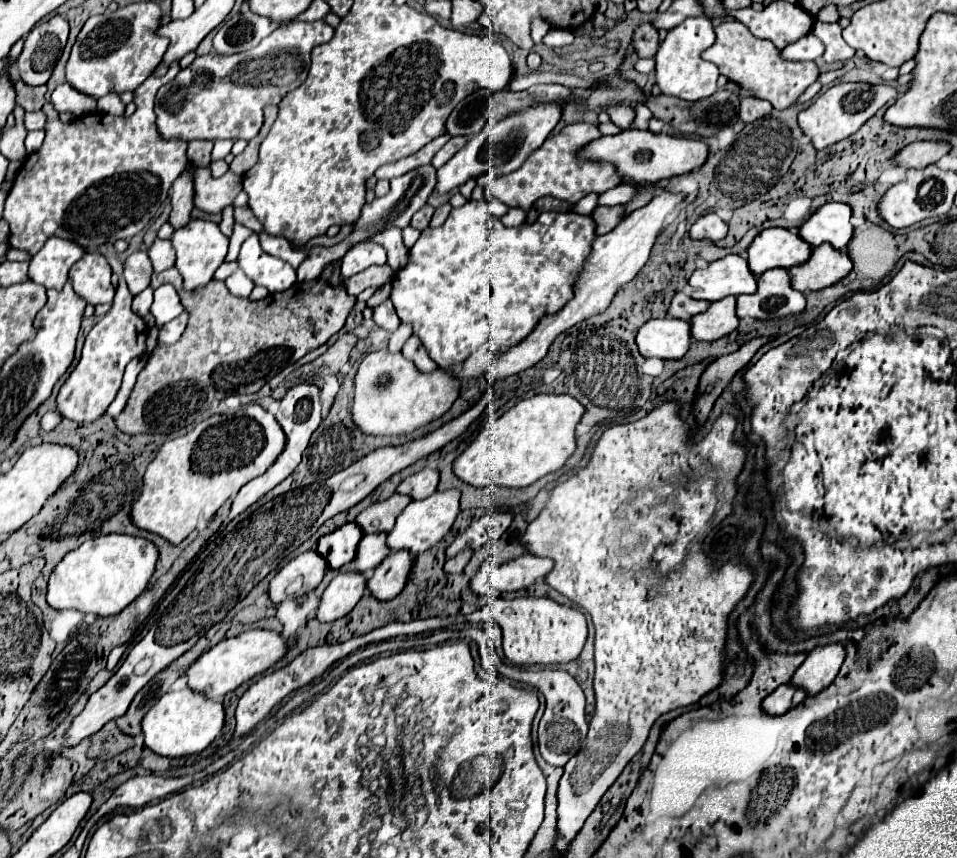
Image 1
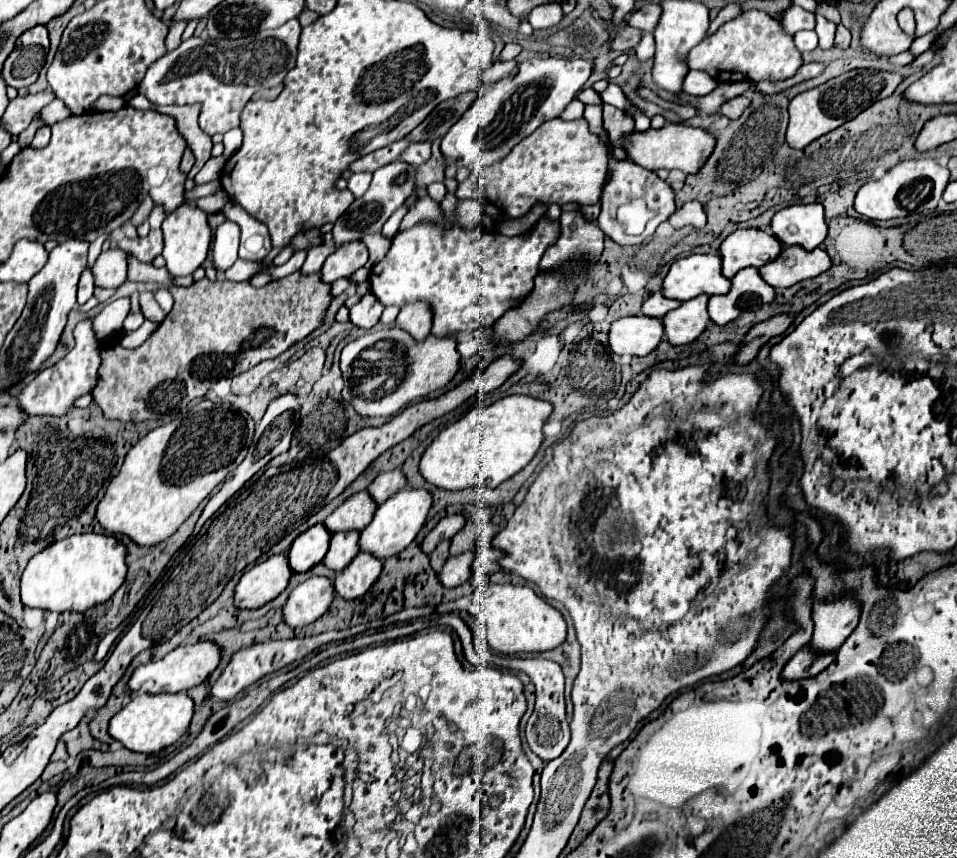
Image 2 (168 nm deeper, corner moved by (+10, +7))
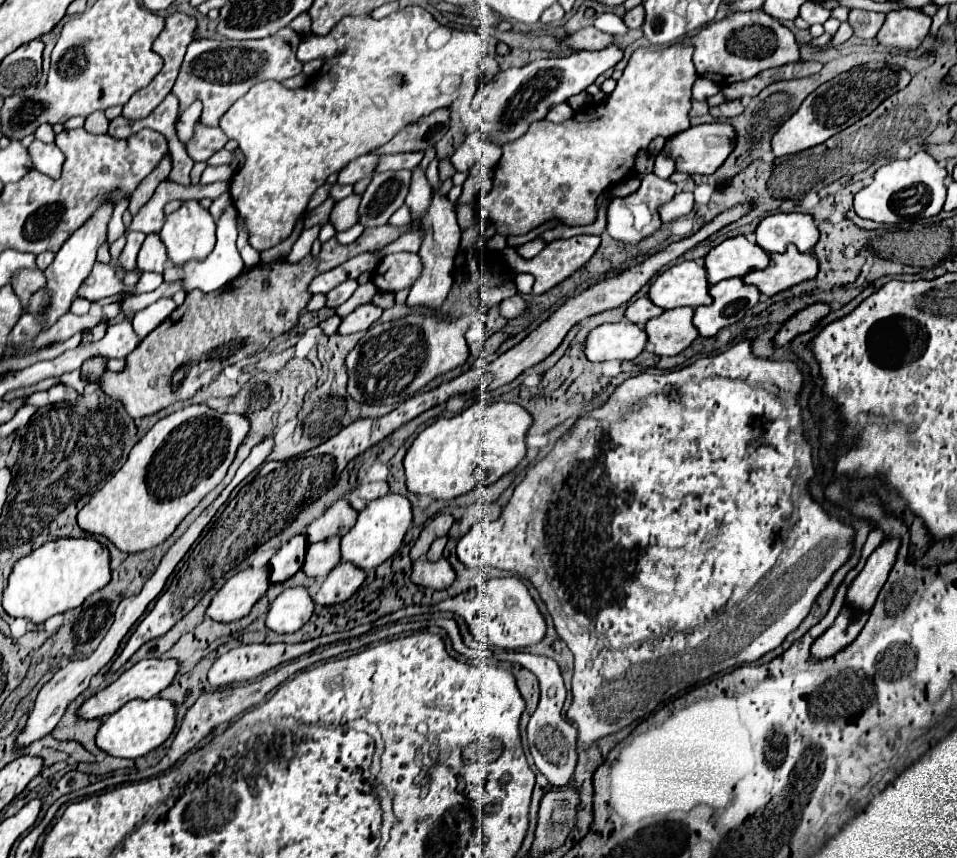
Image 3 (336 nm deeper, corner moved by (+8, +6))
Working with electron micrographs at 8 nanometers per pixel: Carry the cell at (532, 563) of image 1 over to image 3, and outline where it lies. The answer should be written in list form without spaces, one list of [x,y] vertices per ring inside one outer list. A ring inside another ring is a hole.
[[[439,559],[435,563],[429,561],[413,561],[411,567],[411,583],[429,589],[447,589],[455,579],[455,571],[447,559]]]

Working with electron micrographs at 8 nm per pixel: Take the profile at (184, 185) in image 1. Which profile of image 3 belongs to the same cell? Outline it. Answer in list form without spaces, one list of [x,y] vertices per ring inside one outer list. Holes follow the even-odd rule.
[[[147,235],[137,257],[139,271],[163,273],[165,265],[167,265],[167,251],[165,251],[163,241],[159,239],[159,235]]]

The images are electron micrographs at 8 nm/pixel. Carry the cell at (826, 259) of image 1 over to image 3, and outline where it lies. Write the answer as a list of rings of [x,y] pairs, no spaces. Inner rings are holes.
[[[789,247],[785,253],[769,255],[769,259],[769,267],[763,271],[751,271],[743,277],[743,283],[755,285],[759,293],[767,297],[817,275],[817,259],[813,253],[799,253],[795,247]]]

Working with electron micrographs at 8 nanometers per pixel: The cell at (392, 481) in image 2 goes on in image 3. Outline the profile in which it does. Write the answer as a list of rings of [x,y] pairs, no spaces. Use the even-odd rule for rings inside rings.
[[[385,481],[363,483],[363,485],[355,487],[355,489],[349,493],[347,501],[351,503],[351,507],[353,507],[355,511],[363,511],[369,501],[375,501],[375,499],[387,495],[387,493],[389,493],[389,485],[387,485]]]

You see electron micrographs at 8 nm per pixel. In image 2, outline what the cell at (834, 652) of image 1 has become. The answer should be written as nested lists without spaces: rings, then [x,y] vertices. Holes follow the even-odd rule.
[[[845,598],[845,600],[837,600],[833,604],[823,604],[819,602],[813,608],[813,646],[821,646],[821,650],[839,650],[839,646],[845,642],[845,638],[853,632],[853,628],[859,622],[859,606],[855,604],[855,600]]]

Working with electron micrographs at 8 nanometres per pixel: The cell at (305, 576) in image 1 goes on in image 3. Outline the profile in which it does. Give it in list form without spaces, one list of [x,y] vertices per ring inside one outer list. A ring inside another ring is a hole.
[[[269,567],[235,573],[213,595],[205,615],[213,621],[231,623],[251,611],[257,599],[269,589]]]

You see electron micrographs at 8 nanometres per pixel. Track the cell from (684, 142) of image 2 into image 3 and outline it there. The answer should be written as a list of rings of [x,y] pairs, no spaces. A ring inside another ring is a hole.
[[[709,123],[709,125],[697,125],[689,127],[687,131],[667,139],[665,149],[671,151],[671,157],[677,163],[677,171],[687,175],[711,175],[717,171],[727,155],[731,155],[735,147],[735,129],[727,123]]]

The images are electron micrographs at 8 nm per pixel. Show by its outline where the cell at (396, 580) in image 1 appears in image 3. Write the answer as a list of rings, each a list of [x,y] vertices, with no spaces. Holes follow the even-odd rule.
[[[339,563],[335,569],[329,571],[329,575],[323,579],[317,593],[311,595],[311,599],[317,605],[335,605],[347,601],[359,585],[365,581],[365,571],[359,571],[351,563]]]

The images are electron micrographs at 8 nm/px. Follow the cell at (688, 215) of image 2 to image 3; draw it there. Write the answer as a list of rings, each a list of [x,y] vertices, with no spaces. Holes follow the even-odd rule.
[[[679,191],[669,203],[659,207],[659,217],[663,219],[663,223],[671,223],[673,219],[689,215],[691,211],[693,211],[693,193]]]

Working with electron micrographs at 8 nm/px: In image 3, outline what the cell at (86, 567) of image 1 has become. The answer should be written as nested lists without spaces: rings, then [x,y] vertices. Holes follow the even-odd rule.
[[[57,539],[43,543],[15,563],[3,589],[3,609],[9,617],[25,617],[33,623],[79,607],[91,593],[103,589],[111,579],[109,551],[95,539]]]

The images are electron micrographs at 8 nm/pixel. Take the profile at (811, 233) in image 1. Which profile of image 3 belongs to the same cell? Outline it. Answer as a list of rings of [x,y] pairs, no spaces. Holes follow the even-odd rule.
[[[775,213],[765,217],[755,229],[755,243],[767,253],[783,253],[787,245],[795,245],[799,253],[807,253],[819,241],[819,231],[811,215]]]

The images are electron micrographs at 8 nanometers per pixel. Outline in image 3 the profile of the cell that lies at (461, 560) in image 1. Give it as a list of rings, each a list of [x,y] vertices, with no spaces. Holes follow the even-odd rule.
[[[439,537],[427,551],[427,559],[429,561],[439,561],[441,555],[443,555],[443,549],[445,549],[445,543],[447,543],[447,537]]]

